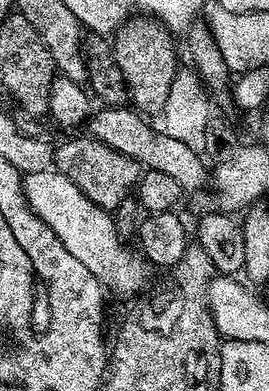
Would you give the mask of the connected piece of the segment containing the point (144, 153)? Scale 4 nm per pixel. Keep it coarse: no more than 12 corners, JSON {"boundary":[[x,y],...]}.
{"boundary":[[101,107],[88,136],[171,175],[186,194],[208,186],[206,158],[152,129],[132,107]]}

